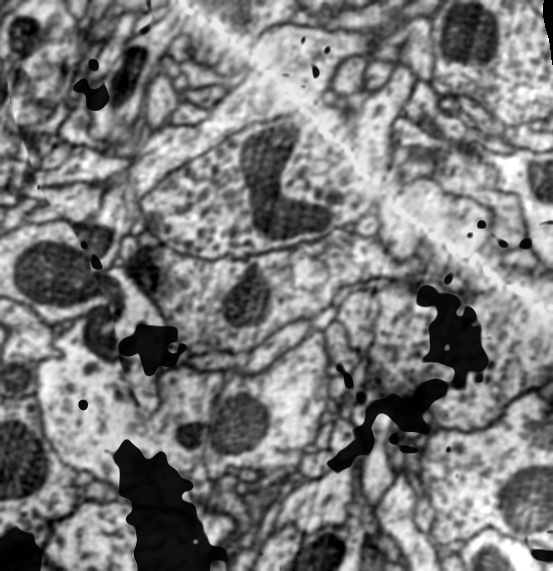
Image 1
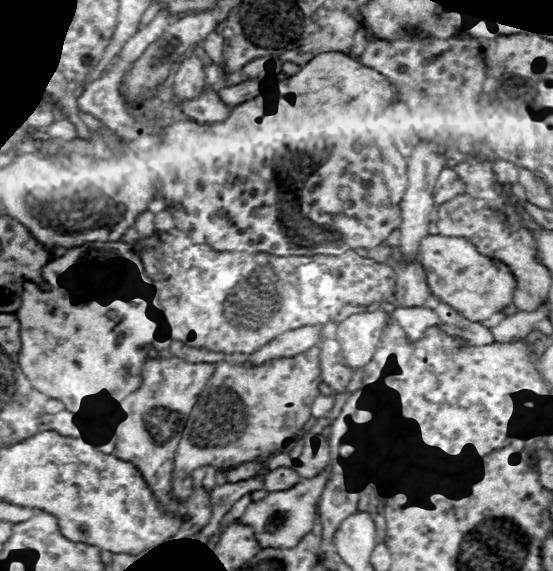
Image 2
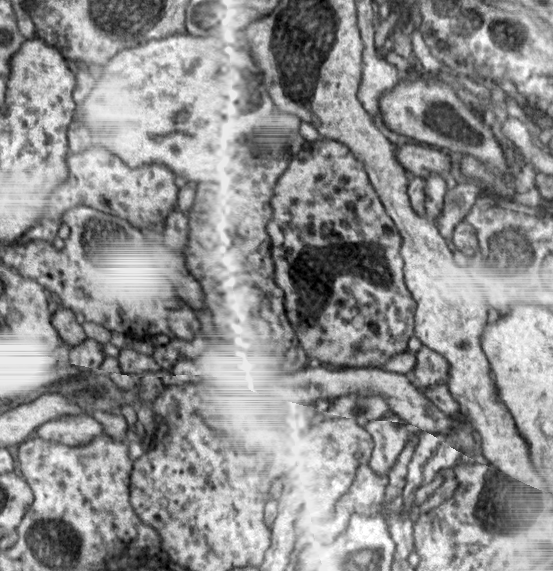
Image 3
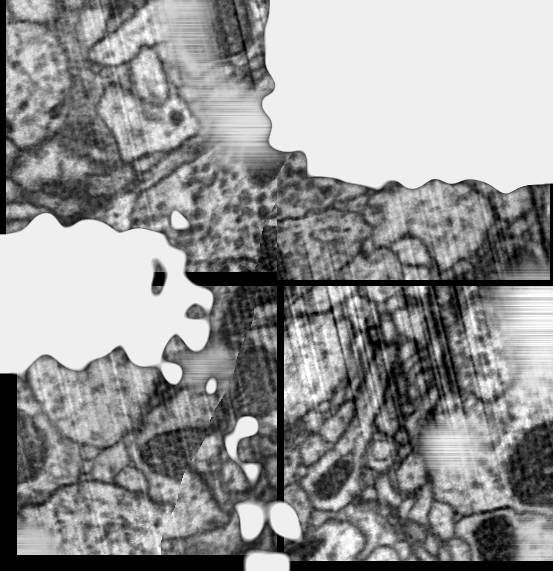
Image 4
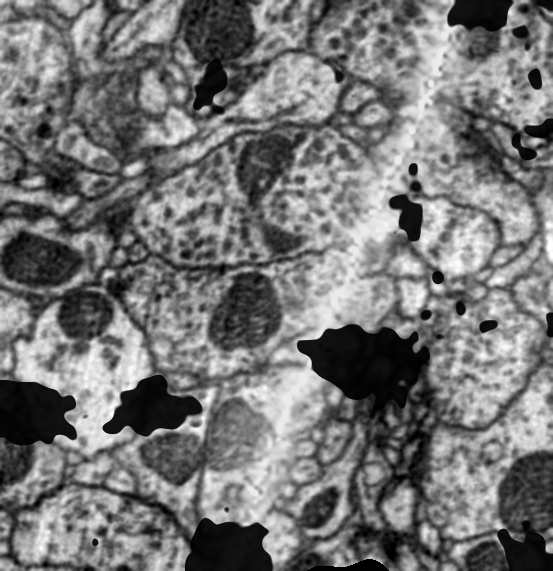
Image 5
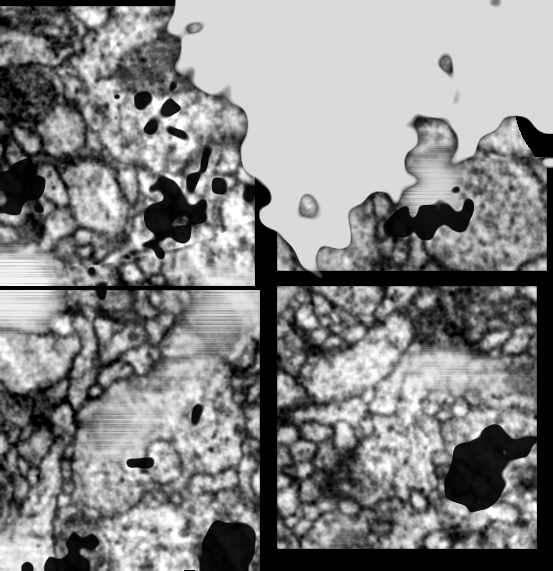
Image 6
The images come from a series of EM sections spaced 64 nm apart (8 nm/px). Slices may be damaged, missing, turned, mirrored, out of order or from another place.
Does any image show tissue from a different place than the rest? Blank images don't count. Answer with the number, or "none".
6

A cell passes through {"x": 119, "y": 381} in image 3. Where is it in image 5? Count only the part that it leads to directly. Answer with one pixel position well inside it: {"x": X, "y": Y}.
{"x": 339, "y": 432}

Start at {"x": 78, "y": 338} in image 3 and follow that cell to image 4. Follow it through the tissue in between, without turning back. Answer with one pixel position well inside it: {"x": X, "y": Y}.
{"x": 314, "y": 448}

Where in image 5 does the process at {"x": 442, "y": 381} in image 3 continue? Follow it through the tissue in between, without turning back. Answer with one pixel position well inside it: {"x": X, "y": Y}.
{"x": 359, "y": 94}

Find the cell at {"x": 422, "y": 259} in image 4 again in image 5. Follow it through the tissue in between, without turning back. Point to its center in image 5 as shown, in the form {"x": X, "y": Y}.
{"x": 405, "y": 263}

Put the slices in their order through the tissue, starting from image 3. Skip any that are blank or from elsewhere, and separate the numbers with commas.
3, 1, 2, 5, 4

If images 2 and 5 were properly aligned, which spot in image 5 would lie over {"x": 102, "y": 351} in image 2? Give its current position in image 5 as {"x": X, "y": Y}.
{"x": 107, "y": 397}

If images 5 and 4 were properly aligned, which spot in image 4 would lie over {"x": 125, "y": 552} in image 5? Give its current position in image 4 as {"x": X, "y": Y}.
{"x": 138, "y": 549}

